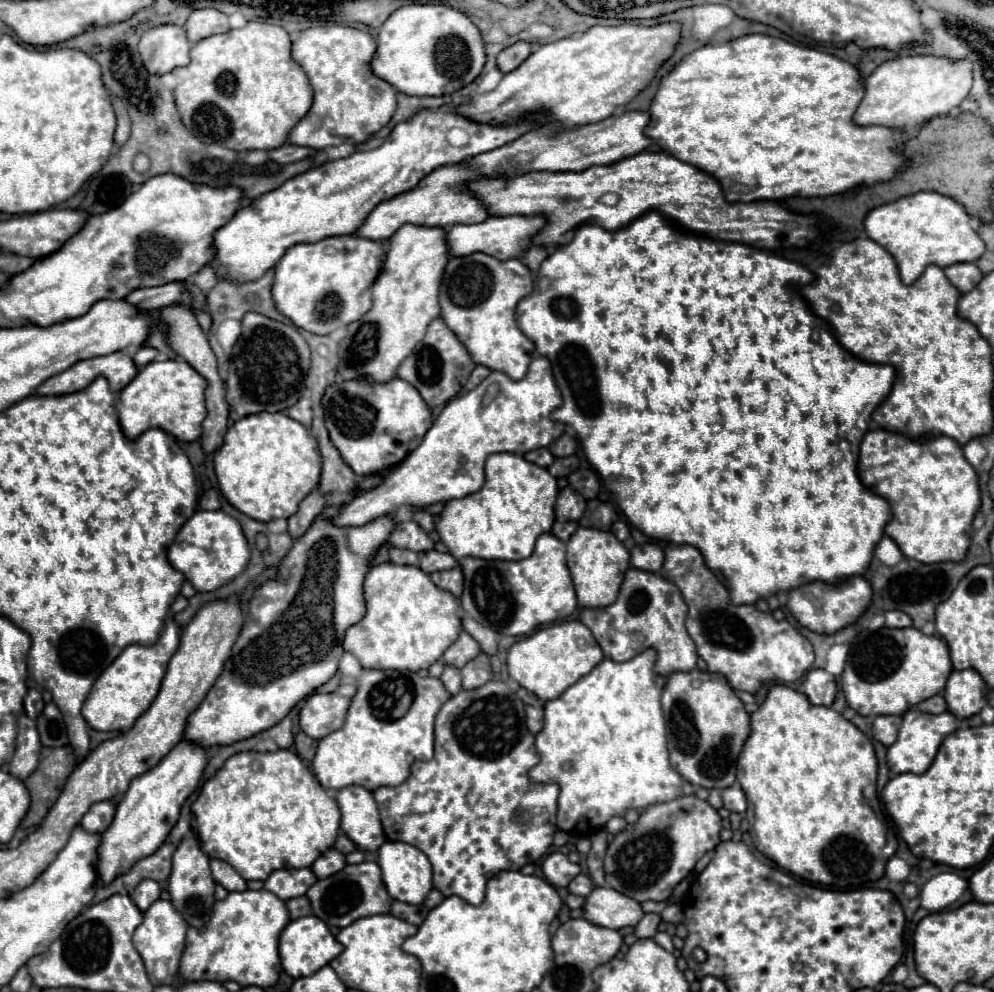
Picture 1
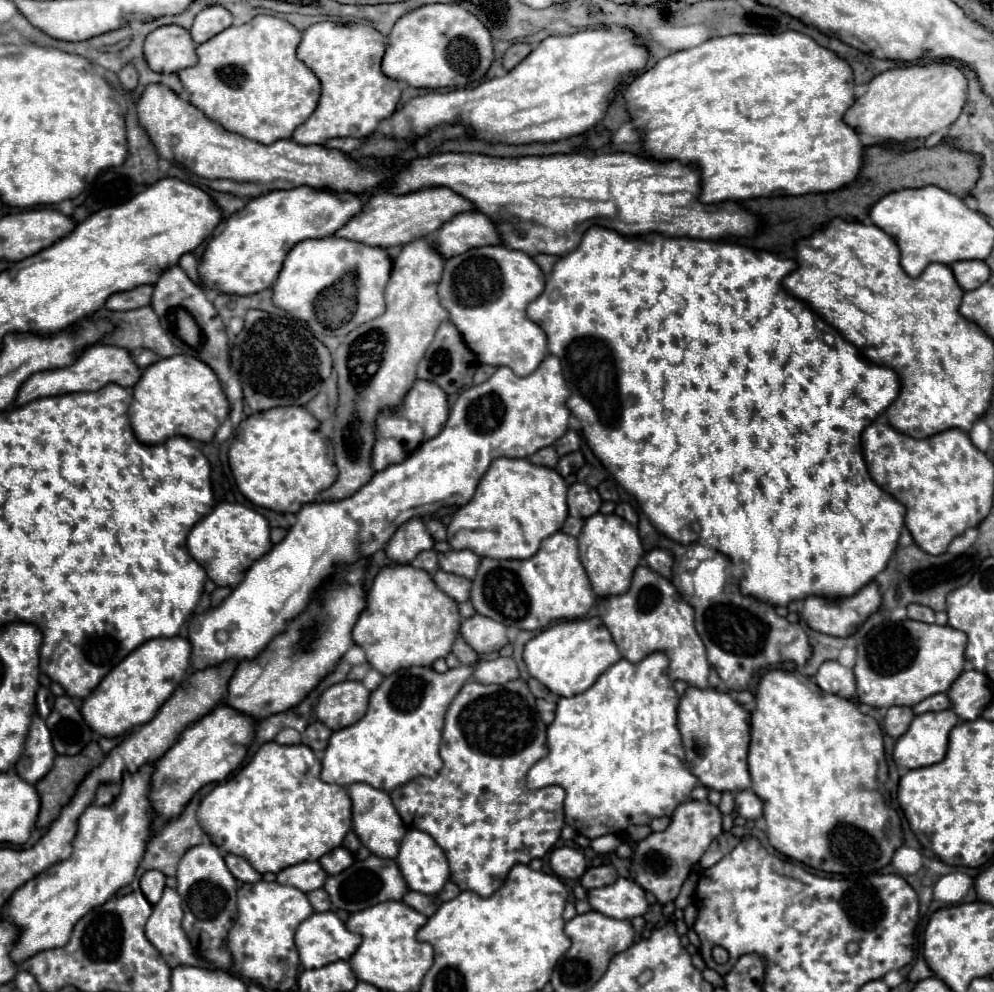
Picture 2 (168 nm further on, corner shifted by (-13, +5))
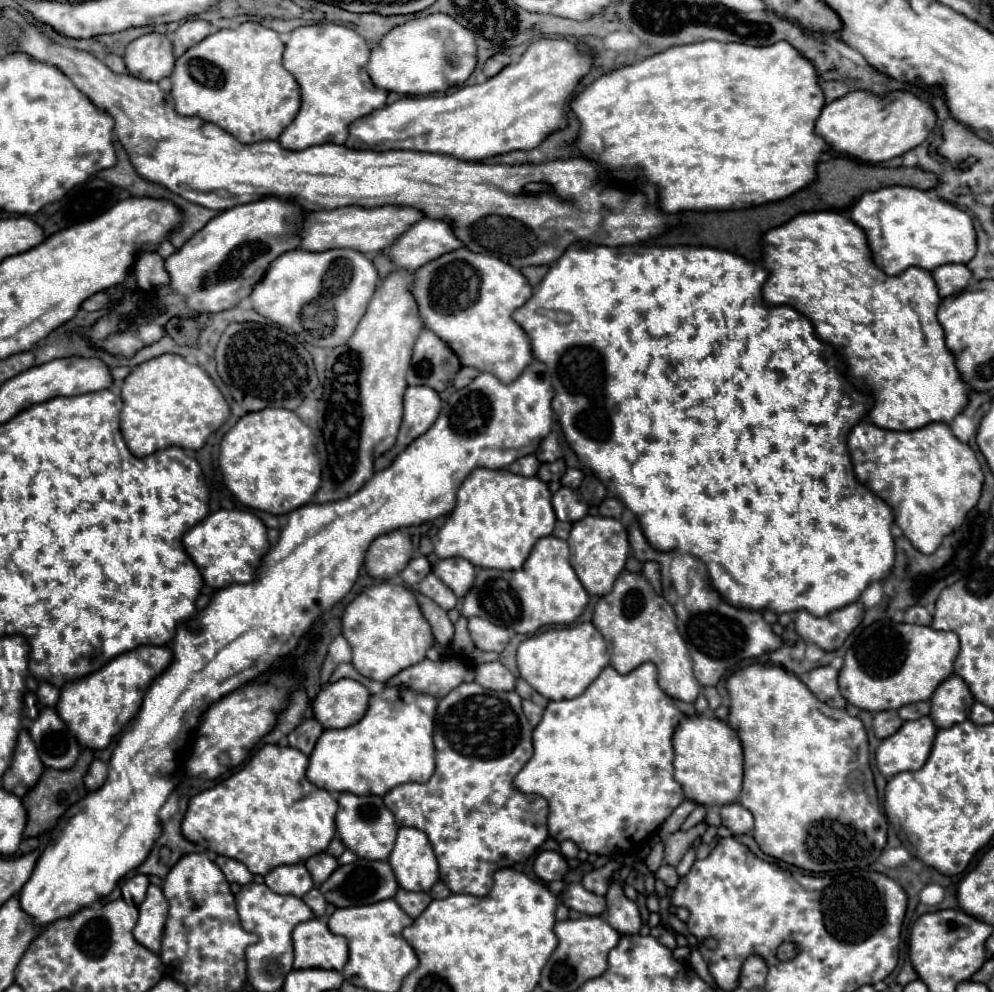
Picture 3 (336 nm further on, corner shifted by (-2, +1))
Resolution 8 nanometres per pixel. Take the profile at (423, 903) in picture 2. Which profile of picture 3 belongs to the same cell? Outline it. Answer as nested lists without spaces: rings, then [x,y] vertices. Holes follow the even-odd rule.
[[[399,889],[393,899],[413,919],[417,919],[427,909],[427,905],[431,903],[431,895],[429,893],[411,893],[411,891],[405,891],[405,889]]]

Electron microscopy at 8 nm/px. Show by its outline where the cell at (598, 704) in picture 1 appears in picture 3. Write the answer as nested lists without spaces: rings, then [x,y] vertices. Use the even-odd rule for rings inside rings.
[[[643,663],[643,665],[639,665],[637,669],[633,669],[627,675],[621,675],[611,665],[607,665],[601,671],[601,675],[587,687],[587,691],[583,695],[579,695],[575,699],[549,701],[541,723],[533,731],[535,753],[527,761],[527,765],[517,773],[513,785],[521,793],[537,793],[537,795],[541,795],[541,797],[545,797],[549,801],[549,835],[555,841],[571,839],[579,849],[583,849],[587,853],[607,855],[611,851],[617,851],[621,855],[635,855],[649,843],[651,833],[655,833],[659,829],[659,825],[671,815],[671,811],[685,799],[681,785],[673,777],[673,745],[671,745],[671,737],[673,737],[673,731],[675,731],[675,725],[679,723],[679,719],[681,719],[681,711],[675,709],[671,697],[667,697],[657,685],[657,667],[653,663]]]

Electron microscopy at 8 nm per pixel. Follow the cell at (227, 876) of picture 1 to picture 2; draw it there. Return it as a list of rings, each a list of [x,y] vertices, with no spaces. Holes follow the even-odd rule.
[[[226,855],[224,861],[226,861],[230,873],[232,873],[236,879],[244,881],[244,883],[256,883],[256,881],[262,879],[262,875],[260,875],[260,873],[258,873],[258,871],[244,859],[244,857],[238,857],[238,855]]]

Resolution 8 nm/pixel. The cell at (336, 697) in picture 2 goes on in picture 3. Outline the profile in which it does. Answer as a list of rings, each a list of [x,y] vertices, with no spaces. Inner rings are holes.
[[[353,679],[329,683],[313,699],[315,719],[323,729],[343,729],[353,725],[367,711],[369,695],[371,693]]]

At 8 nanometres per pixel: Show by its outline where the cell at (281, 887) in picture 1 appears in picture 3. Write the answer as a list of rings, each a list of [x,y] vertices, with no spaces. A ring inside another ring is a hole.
[[[281,865],[265,875],[265,885],[275,893],[303,897],[313,889],[313,879],[305,865]]]

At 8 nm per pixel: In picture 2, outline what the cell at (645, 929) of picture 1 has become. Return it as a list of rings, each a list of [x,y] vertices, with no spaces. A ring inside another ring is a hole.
[[[700,801],[682,803],[674,811],[672,823],[668,825],[666,831],[652,833],[650,837],[646,837],[636,845],[630,873],[642,889],[652,891],[660,903],[668,903],[676,899],[692,865],[700,861],[702,853],[708,849],[712,839],[716,839],[720,833],[722,833],[722,815],[718,807]]]

